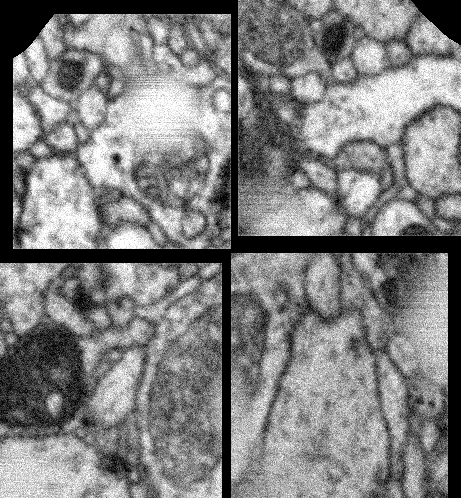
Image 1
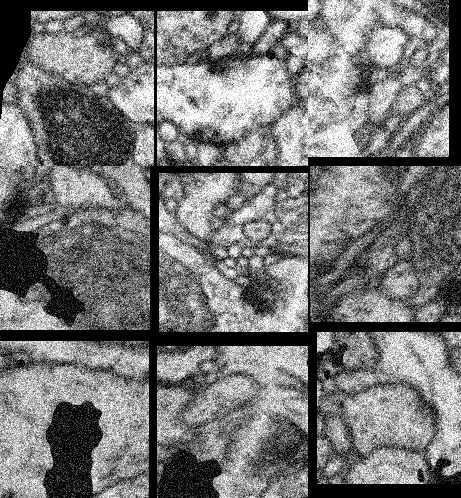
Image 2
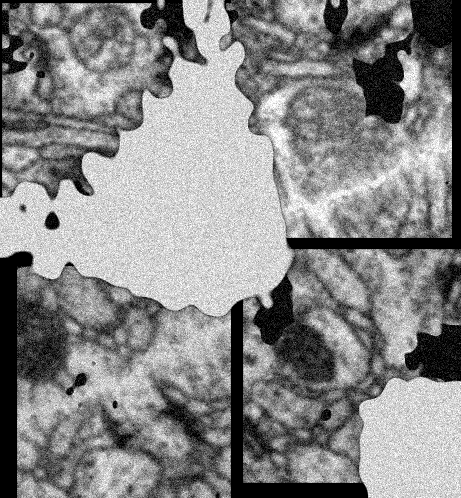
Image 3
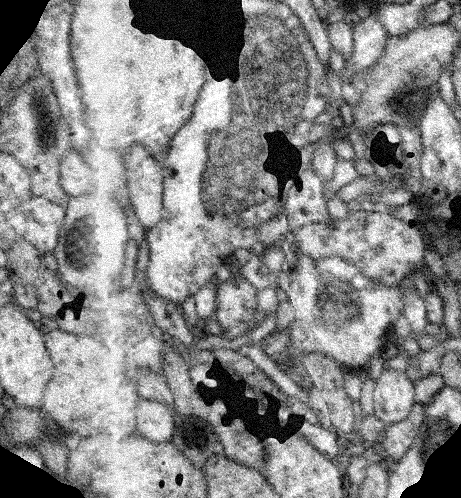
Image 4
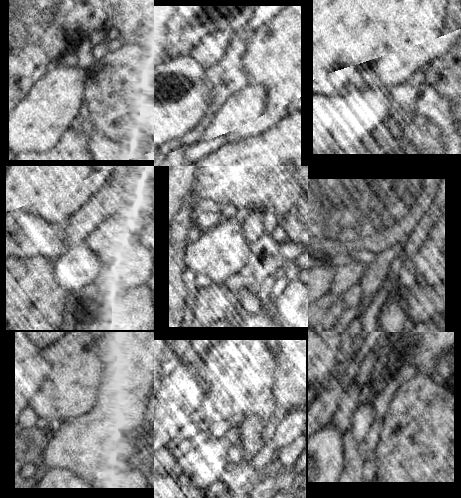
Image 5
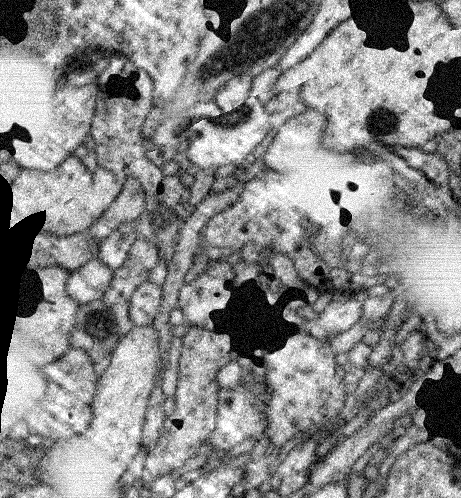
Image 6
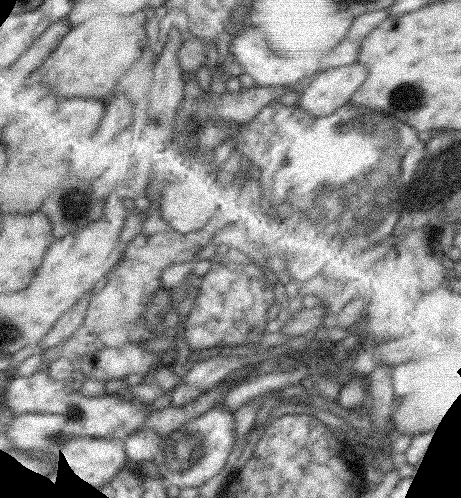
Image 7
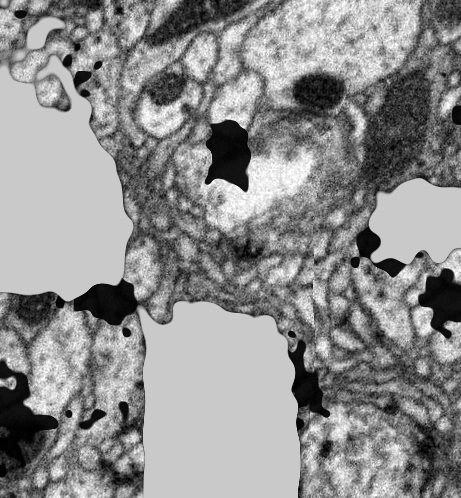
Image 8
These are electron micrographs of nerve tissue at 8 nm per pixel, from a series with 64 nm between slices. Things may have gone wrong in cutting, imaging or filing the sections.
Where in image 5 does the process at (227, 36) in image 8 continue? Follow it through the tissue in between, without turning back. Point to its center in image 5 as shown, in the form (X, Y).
(228, 77)

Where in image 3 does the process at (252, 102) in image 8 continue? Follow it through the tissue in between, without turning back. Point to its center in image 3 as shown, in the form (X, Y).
(348, 285)

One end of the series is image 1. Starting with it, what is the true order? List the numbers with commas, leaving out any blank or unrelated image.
1, 2, 3, 4, 5, 6, 7, 8

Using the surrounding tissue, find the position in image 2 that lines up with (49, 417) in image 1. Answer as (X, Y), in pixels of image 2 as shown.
(53, 144)

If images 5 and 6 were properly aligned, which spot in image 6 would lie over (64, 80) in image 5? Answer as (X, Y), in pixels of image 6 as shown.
(69, 105)

